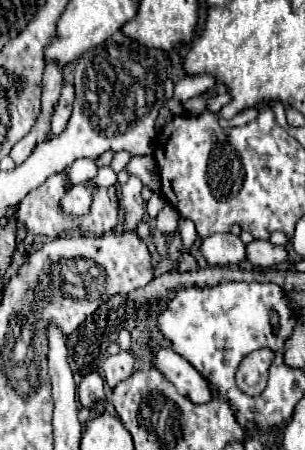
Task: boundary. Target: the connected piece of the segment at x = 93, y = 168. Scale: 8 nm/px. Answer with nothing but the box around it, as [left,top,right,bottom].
[69,159,99,185]

